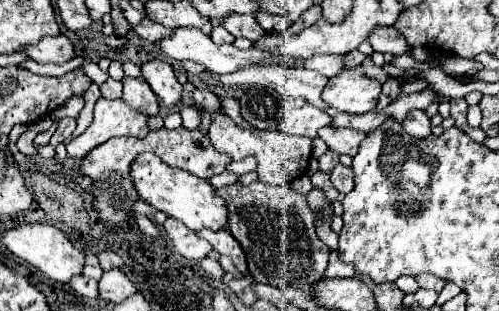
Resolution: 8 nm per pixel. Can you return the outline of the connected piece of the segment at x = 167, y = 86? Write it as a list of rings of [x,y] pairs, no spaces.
[[[149,61],[141,65],[143,79],[151,85],[153,93],[159,97],[159,101],[167,107],[173,109],[181,101],[181,83],[177,81],[173,67],[165,61]]]

